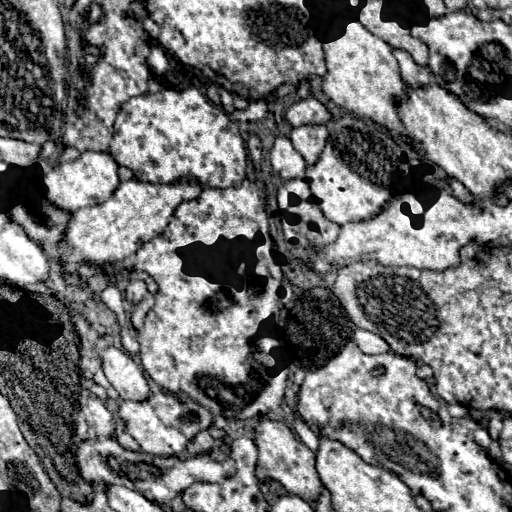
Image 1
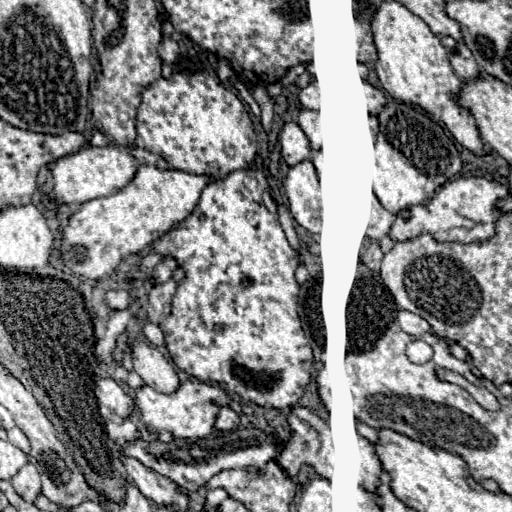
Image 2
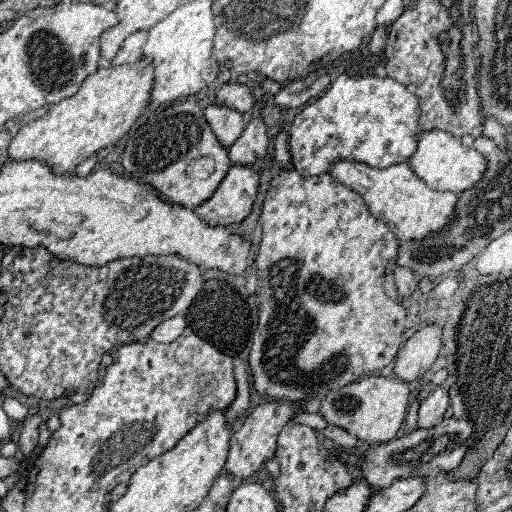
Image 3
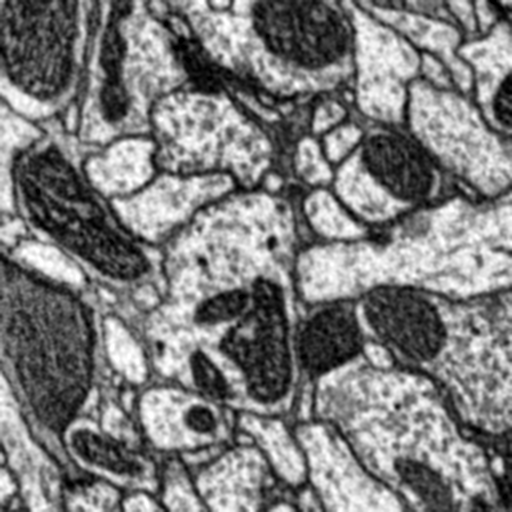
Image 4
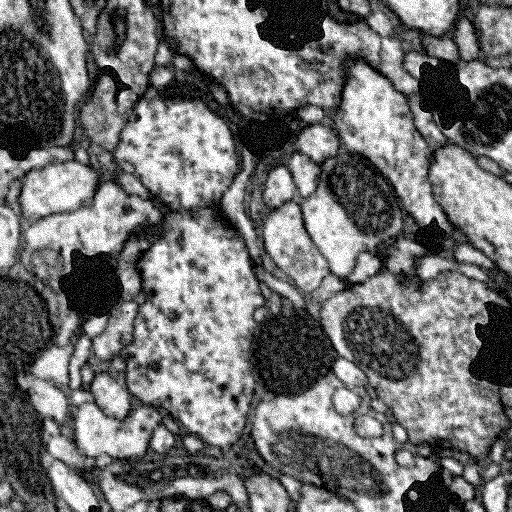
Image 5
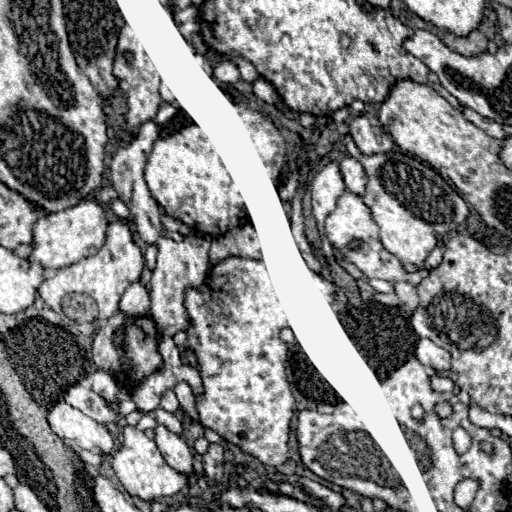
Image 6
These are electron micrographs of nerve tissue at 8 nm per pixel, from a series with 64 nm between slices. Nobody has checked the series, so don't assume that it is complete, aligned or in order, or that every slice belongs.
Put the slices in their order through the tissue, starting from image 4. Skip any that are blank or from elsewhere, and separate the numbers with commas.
4, 3, 1, 2, 5, 6

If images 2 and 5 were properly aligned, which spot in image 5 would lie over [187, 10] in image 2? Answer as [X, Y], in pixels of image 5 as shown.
[187, 37]

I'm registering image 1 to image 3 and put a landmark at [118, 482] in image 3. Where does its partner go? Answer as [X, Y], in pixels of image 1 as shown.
[420, 494]

